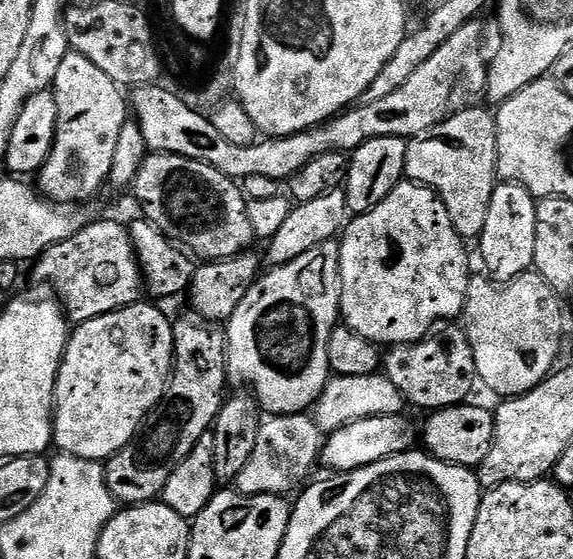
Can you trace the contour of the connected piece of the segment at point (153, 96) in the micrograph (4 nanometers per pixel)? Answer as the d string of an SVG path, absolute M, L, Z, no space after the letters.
M471 24L458 30L442 47L438 47L438 51L434 51L434 55L430 55L430 59L426 59L426 63L422 63L422 67L418 67L418 71L414 71L414 75L410 75L404 86L386 95L386 99L365 105L353 104L323 125L316 125L289 137L257 139L253 145L246 147L227 142L209 116L190 109L177 92L172 93L163 85L137 86L133 90L133 97L130 97L130 107L134 119L139 123L144 144L151 152L178 154L206 163L237 183L243 183L250 175L262 175L266 179L284 183L306 163L310 163L310 159L326 155L326 151L351 155L370 139L411 139L449 116L453 108L452 92L460 77L468 85L476 85L479 81L481 84L486 77L482 61L480 65L480 57L476 54L480 49L480 33L476 28L475 24Z

